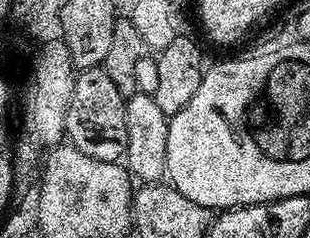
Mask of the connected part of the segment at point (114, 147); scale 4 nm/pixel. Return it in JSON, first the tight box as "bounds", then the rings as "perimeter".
{"bounds":[65,66,127,162],"perimeter":[[[93,66],[90,70],[80,71],[75,80],[75,92],[71,92],[71,108],[67,108],[65,133],[71,145],[87,156],[95,156],[95,160],[121,162],[127,148],[127,127],[125,127],[123,117],[125,100],[119,88],[115,88],[111,76],[107,76],[107,72],[101,66]]]}

